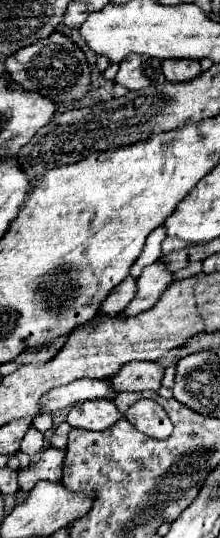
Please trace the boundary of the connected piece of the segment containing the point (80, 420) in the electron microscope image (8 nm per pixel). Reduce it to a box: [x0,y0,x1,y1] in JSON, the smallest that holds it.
[67,401,119,431]

